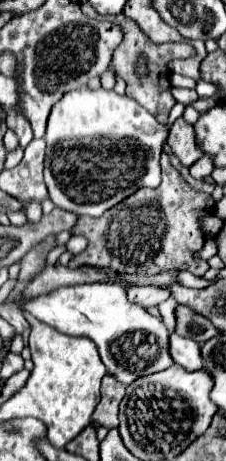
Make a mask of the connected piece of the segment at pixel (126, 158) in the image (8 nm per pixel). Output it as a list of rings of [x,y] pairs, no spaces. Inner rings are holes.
[[[79,89],[67,93],[51,111],[47,123],[47,159],[45,159],[45,183],[49,199],[55,207],[75,213],[77,217],[101,217],[107,209],[115,207],[141,187],[157,187],[161,183],[159,155],[167,139],[167,127],[163,127],[147,109],[135,103],[131,97],[119,97],[115,91],[103,89]]]

